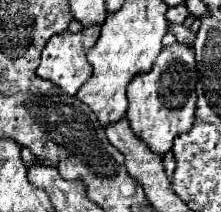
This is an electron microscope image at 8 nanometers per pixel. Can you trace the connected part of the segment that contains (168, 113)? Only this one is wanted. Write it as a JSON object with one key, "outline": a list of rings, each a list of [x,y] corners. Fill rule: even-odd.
{"outline":[[[176,42],[156,56],[156,62],[148,74],[136,76],[128,86],[128,122],[132,132],[148,144],[156,154],[166,154],[176,134],[188,132],[194,124],[196,112],[196,60],[192,48]]]}

